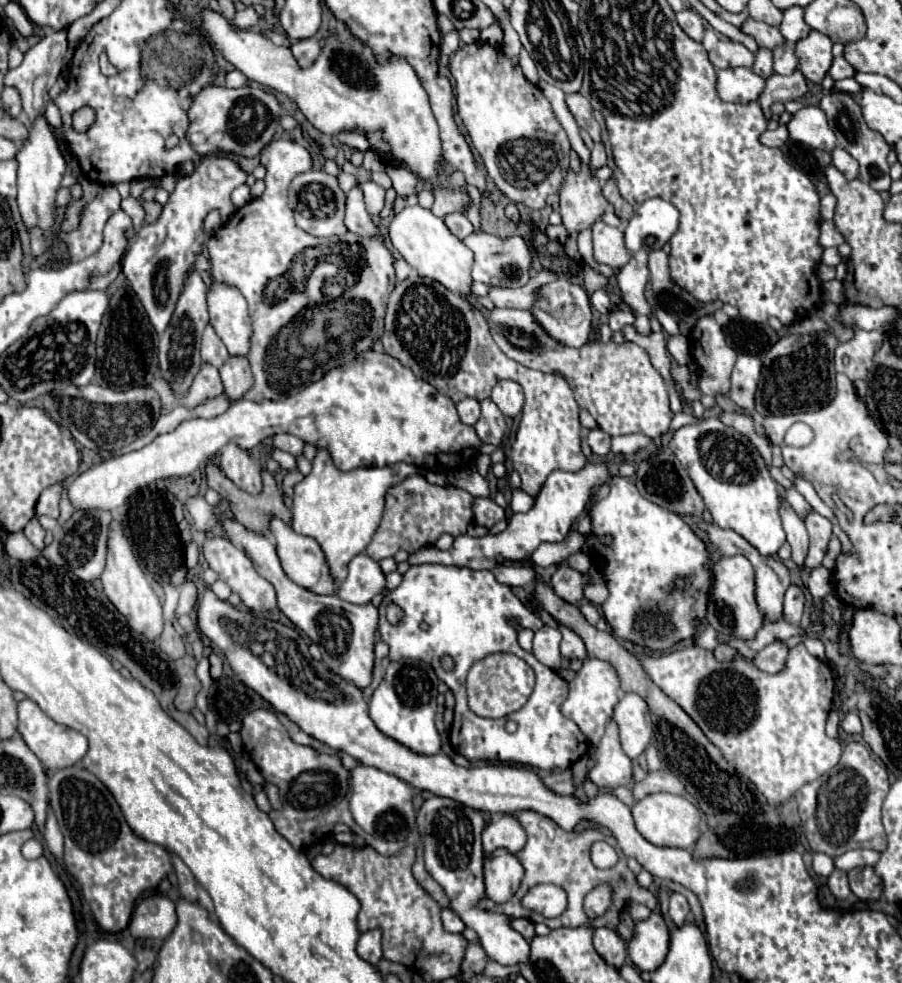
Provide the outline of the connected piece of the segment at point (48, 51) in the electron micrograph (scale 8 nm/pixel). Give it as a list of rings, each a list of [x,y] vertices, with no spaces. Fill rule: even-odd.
[[[61,29],[61,31],[55,31],[51,37],[41,37],[41,41],[35,43],[25,53],[23,63],[19,67],[11,69],[5,75],[5,85],[15,87],[19,91],[21,101],[23,101],[23,111],[25,111],[25,117],[29,121],[33,121],[37,115],[45,113],[45,107],[47,107],[47,101],[49,101],[47,91],[55,85],[55,81],[57,81],[57,77],[61,73],[65,53],[67,53],[67,29]]]

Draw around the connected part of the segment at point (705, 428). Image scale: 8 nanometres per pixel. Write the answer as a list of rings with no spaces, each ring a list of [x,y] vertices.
[[[709,417],[677,429],[669,447],[693,479],[705,507],[711,511],[713,523],[737,531],[757,547],[761,555],[777,555],[779,547],[785,543],[785,531],[777,515],[779,491],[751,439],[723,425],[719,419]]]

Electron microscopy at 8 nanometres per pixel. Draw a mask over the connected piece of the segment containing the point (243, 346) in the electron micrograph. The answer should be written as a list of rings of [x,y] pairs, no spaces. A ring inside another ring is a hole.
[[[221,281],[211,283],[211,287],[207,289],[207,305],[211,323],[217,335],[227,345],[227,351],[231,355],[247,355],[251,319],[241,291]]]

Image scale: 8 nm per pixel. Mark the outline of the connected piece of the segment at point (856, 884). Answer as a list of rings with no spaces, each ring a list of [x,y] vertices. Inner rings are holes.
[[[855,867],[847,873],[851,891],[863,901],[875,901],[881,897],[881,879],[877,879],[873,867]]]

